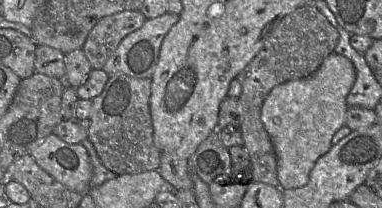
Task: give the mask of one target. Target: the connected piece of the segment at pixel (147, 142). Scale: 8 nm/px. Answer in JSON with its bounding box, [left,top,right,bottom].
[87,74,161,176]

